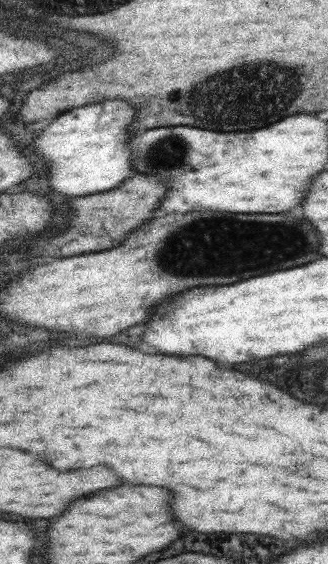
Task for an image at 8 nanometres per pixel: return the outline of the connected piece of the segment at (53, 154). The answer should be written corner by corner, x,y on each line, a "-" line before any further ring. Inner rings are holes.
108,100
94,106
84,106
78,110
72,110
64,116
60,116
52,126
43,128
44,132
38,132
33,141
34,156
41,156
48,165
47,185
51,192
58,192
68,196
90,196
98,192
106,192
116,188
120,182
128,179
132,174
130,167
130,149
128,144
131,136
128,127
134,120
134,108
120,100

